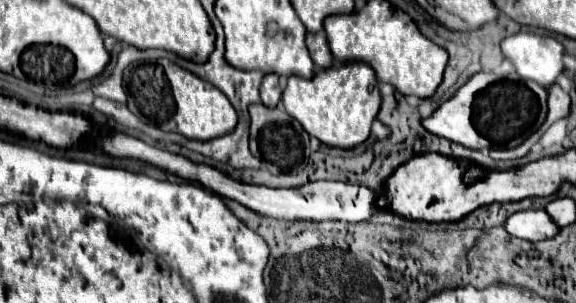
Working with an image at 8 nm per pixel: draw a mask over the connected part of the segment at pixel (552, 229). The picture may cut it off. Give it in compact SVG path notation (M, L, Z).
M519 211L505 221L505 229L519 239L527 241L541 241L551 239L559 233L557 223L549 219L547 211Z

